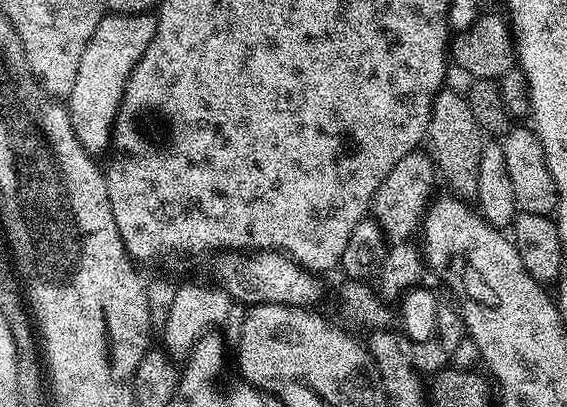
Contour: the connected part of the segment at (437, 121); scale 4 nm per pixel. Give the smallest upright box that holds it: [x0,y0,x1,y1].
[427,89,486,200]

